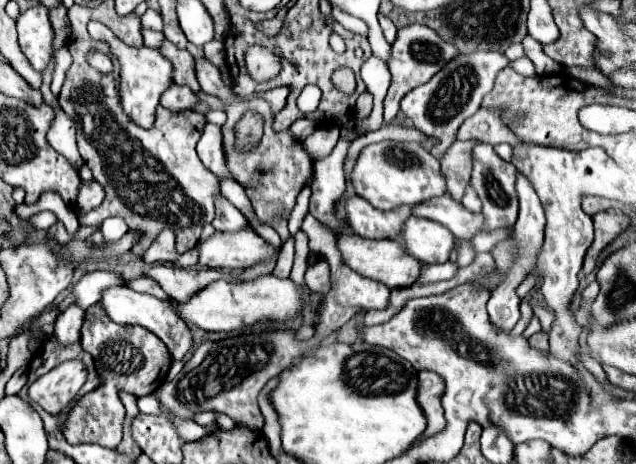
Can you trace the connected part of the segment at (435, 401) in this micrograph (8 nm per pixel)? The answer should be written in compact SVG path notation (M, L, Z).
M427 370L419 372L417 402L427 418L427 428L419 436L419 442L423 442L423 438L429 438L431 434L439 434L439 430L447 426L443 418L443 408L441 408L441 394L443 394L443 380L433 372L427 372Z

